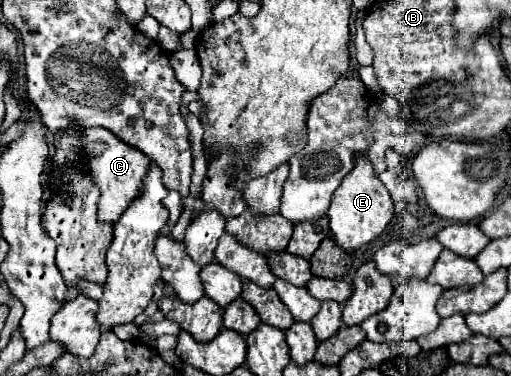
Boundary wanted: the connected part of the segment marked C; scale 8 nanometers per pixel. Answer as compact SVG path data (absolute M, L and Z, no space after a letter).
M106 128L84 130L78 146L82 146L82 150L80 150L82 168L86 168L86 172L90 172L90 176L94 176L94 182L98 182L98 188L100 188L98 220L102 220L106 224L114 224L114 222L118 222L118 216L122 216L122 212L126 212L130 202L142 194L142 184L144 184L146 172L150 168L150 162L146 160L146 156L142 152L138 152L136 148L132 148L128 144L122 144L122 140L118 140Z

